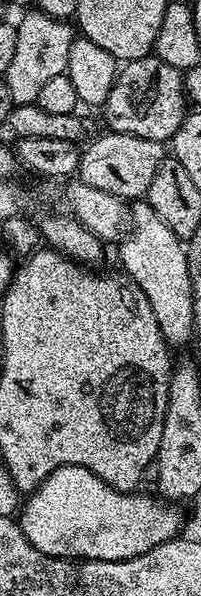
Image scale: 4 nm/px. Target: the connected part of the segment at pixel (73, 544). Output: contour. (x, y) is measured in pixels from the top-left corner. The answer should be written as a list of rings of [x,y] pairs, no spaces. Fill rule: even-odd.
[[[59,466],[37,489],[26,495],[17,521],[29,544],[33,544],[37,552],[45,552],[50,558],[70,558],[88,562],[129,560],[170,542],[180,533],[185,519],[182,513],[179,515],[179,510],[175,507],[178,505],[167,500],[155,502],[154,493],[139,493],[113,488],[84,466]]]

